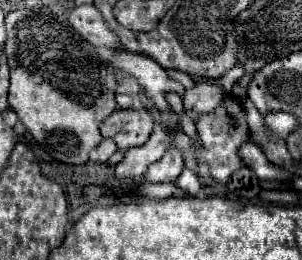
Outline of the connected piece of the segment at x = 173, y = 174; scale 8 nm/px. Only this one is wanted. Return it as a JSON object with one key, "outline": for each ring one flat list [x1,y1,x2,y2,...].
{"outline":[[166,151,160,161,148,167,144,177,150,183,168,183,168,181,176,181,182,169,184,169,184,161,180,151]]}

